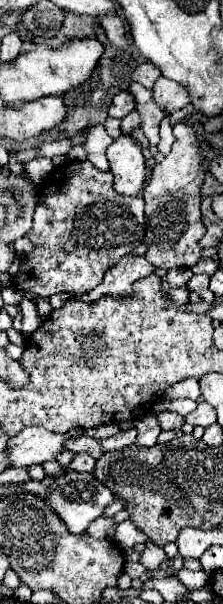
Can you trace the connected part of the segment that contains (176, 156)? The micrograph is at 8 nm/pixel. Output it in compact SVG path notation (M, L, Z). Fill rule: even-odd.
M180 121L174 127L174 145L172 151L164 157L162 163L158 163L152 169L150 181L144 187L144 201L146 201L146 235L144 245L148 247L144 257L156 267L156 269L172 269L172 267L192 267L196 261L200 261L200 239L204 237L204 225L200 219L200 185L204 181L204 169L200 165L200 141L194 129L194 123Z

